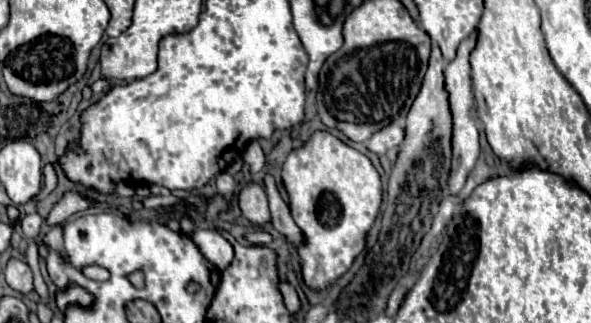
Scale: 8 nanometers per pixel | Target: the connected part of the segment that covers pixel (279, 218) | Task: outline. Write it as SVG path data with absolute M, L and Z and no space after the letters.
M266 175L264 177L264 191L268 195L268 203L270 203L270 213L272 213L272 225L276 231L280 231L282 235L286 235L286 239L296 245L302 235L300 235L300 229L296 227L296 223L292 221L292 215L290 215L290 209L288 205L282 201L280 193L278 193L278 187L276 187L276 181L272 175Z

